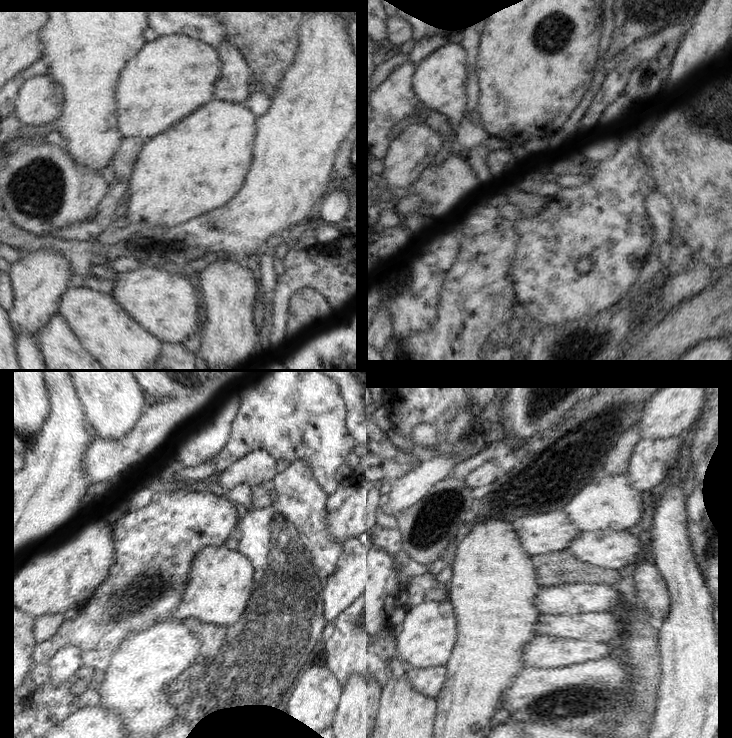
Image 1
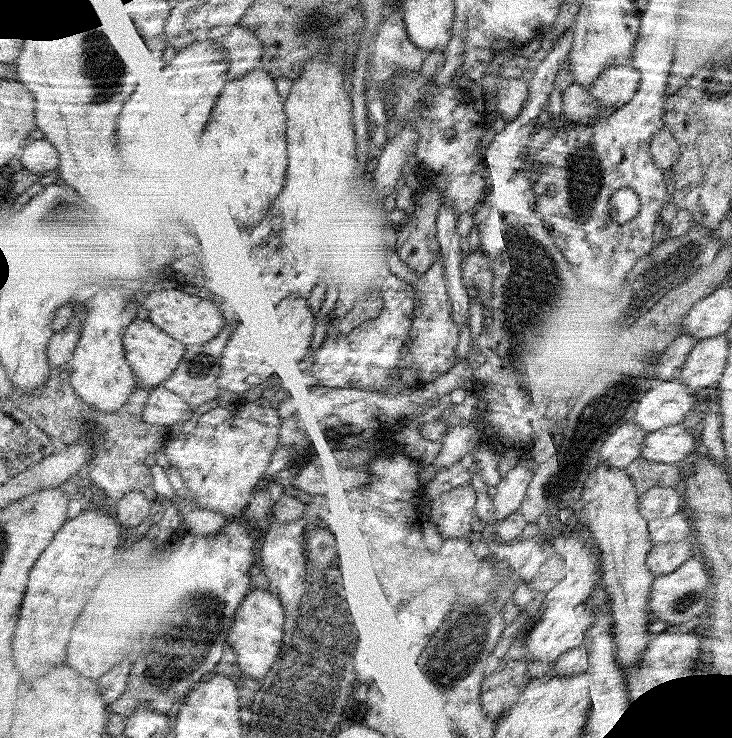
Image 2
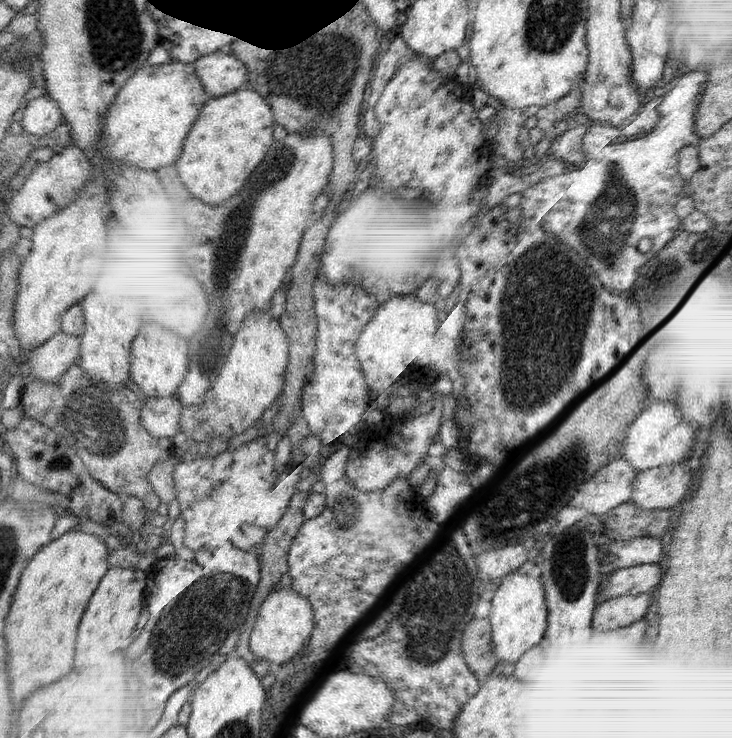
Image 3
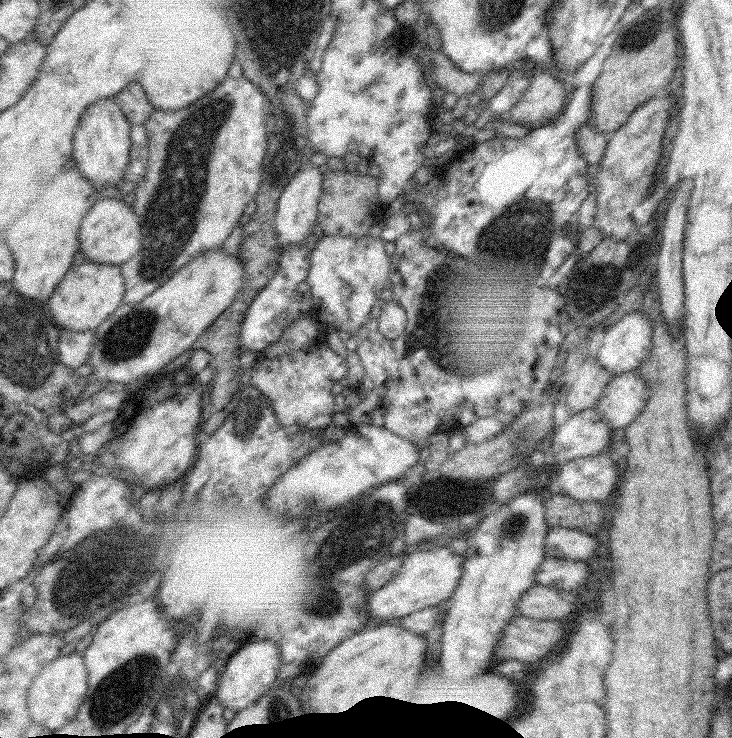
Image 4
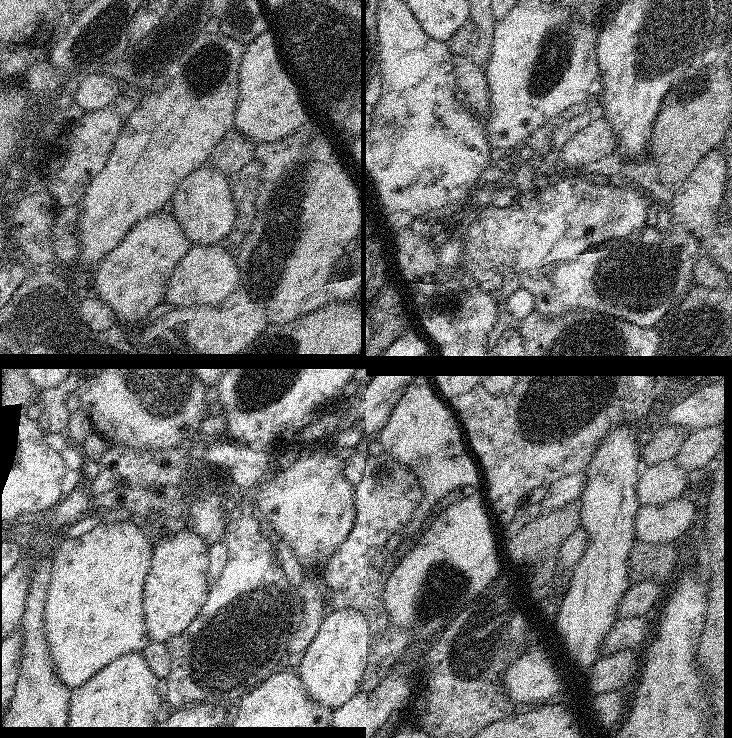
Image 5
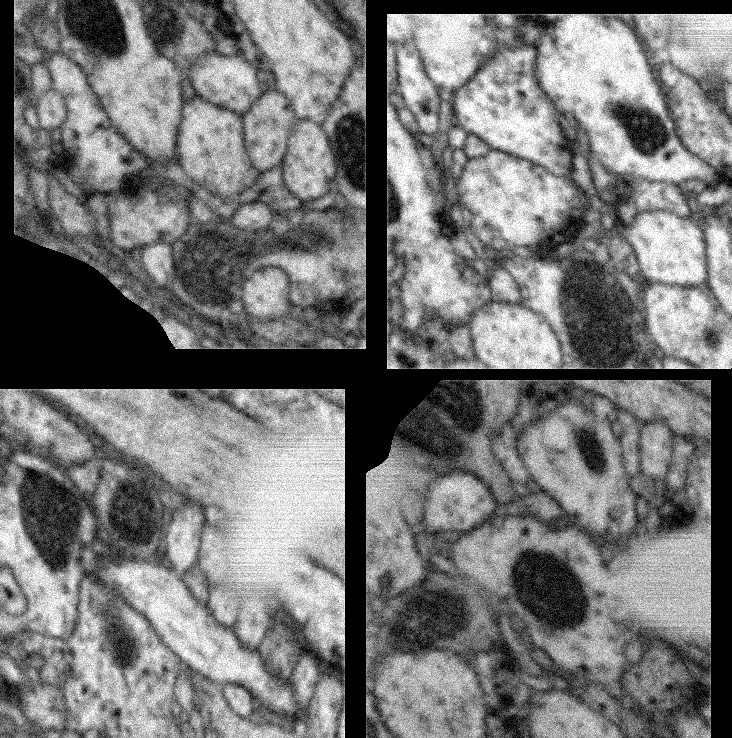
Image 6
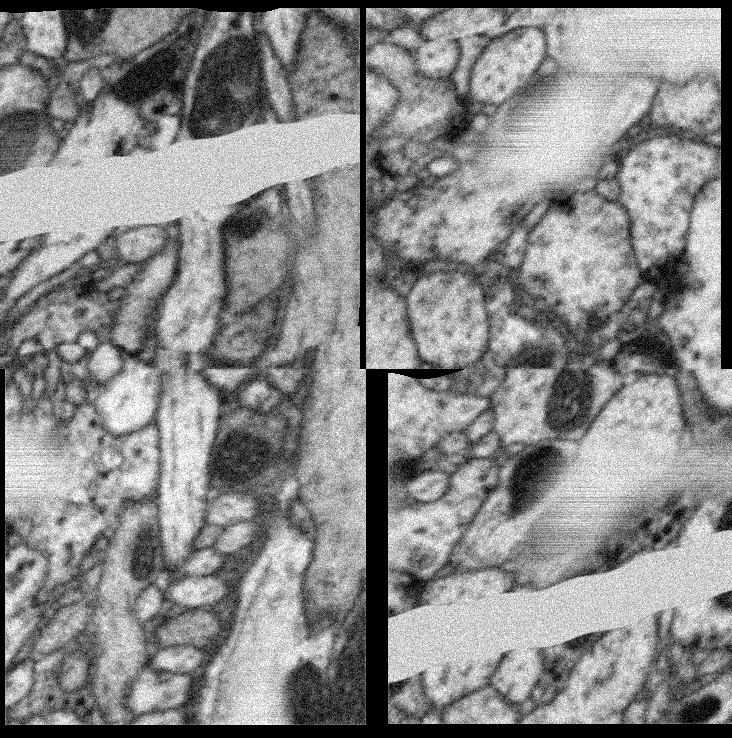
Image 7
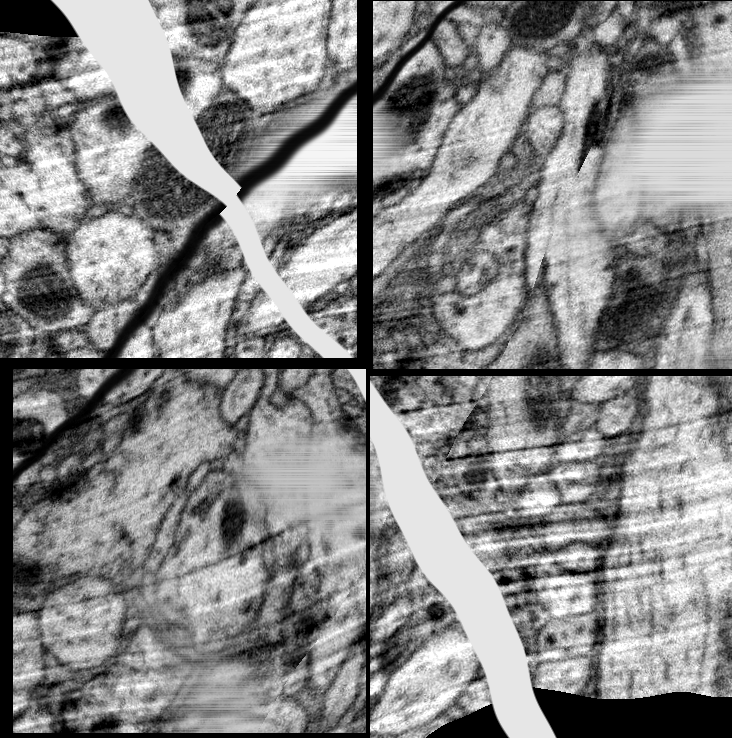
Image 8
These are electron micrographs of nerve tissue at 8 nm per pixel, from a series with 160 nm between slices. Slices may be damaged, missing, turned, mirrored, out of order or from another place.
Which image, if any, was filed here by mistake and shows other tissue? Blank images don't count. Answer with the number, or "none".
none

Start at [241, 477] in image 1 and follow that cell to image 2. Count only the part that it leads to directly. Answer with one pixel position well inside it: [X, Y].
[315, 481]

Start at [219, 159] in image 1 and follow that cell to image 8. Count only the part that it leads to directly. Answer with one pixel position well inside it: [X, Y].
[282, 51]

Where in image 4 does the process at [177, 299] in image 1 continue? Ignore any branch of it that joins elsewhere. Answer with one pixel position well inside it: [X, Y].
[111, 234]

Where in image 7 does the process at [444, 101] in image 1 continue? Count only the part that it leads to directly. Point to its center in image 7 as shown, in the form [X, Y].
[46, 24]

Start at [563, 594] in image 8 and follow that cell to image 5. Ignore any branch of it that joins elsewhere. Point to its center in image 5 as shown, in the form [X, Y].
[629, 634]

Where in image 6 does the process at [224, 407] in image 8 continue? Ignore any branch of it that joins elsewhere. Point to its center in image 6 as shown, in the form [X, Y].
[422, 95]

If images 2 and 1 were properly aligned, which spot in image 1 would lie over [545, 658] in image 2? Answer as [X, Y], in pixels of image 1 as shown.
[393, 671]

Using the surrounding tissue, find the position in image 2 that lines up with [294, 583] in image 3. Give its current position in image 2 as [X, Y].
[269, 600]

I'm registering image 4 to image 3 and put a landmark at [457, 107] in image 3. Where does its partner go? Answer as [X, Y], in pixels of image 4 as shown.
[411, 67]

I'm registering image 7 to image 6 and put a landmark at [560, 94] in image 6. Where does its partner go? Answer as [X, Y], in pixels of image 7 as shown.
[708, 236]

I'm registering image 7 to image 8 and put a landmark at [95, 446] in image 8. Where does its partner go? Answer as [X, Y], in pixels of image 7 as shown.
[447, 151]

